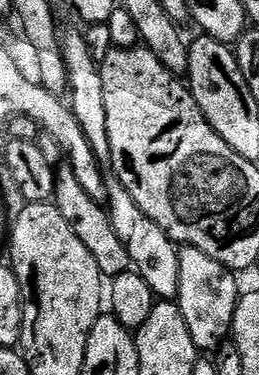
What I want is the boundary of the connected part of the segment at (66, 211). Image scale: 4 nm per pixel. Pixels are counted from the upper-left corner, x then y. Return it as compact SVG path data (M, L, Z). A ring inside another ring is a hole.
M69 165L59 166L54 172L52 202L57 207L60 217L64 217L64 221L68 221L68 225L72 225L72 233L76 233L76 237L80 237L80 241L84 241L84 249L88 249L88 253L92 253L92 257L96 257L96 265L103 277L122 275L125 271L131 270L130 254L124 241L120 241L120 237L116 237L116 229L114 222L110 219L109 210L99 200L88 197L88 193L84 193L79 178Z

